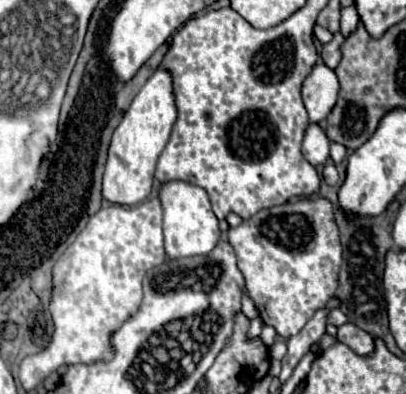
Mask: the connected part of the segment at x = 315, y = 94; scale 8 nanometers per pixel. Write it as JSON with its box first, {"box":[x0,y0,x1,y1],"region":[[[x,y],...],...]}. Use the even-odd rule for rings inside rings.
{"box":[302,63,338,123],"region":[[[324,63],[314,65],[302,85],[302,101],[310,115],[310,123],[320,123],[328,117],[338,99],[338,77]]]}

